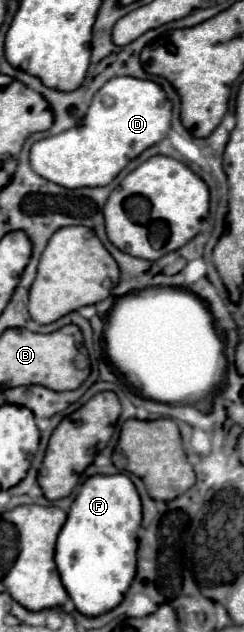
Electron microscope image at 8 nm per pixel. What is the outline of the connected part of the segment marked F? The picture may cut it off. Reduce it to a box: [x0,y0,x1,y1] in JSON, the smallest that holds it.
[56,474,142,616]

